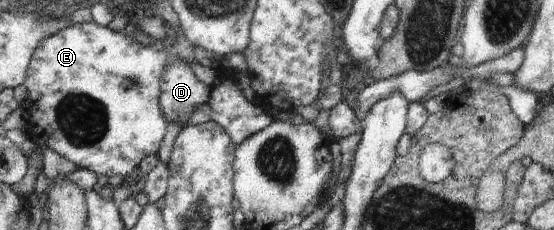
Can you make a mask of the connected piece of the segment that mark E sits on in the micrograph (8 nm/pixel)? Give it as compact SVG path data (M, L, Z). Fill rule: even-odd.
M93 20L64 27L45 36L32 53L25 80L28 97L20 104L30 114L24 129L36 145L42 140L77 168L87 168L97 175L130 177L145 156L157 155L168 130L168 120L159 105L160 79L163 70L177 60L170 47L140 38L130 28L117 32Z

